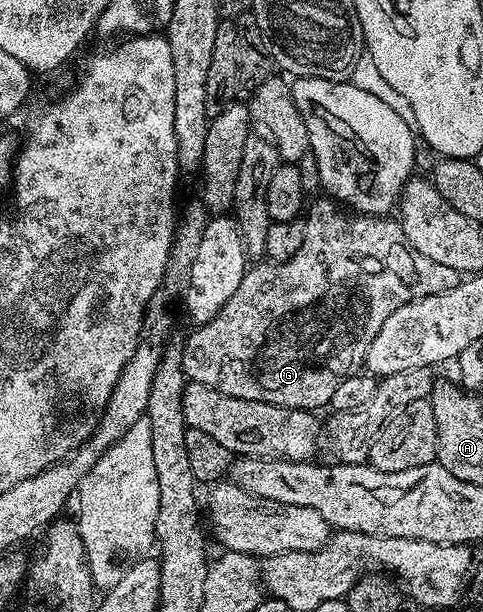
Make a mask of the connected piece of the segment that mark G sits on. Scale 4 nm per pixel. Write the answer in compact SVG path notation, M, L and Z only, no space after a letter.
M323 198L317 203L309 202L307 204L302 249L298 249L298 253L294 253L294 257L279 261L253 262L242 277L242 285L238 285L238 290L231 295L230 301L226 301L226 305L222 305L222 309L218 309L216 316L210 321L191 328L193 331L189 333L188 340L183 340L182 343L184 373L191 382L209 386L210 389L216 389L230 397L242 397L246 401L262 401L310 412L315 412L316 407L327 408L334 397L334 380L346 379L365 366L365 348L374 341L374 337L378 337L378 329L382 329L382 325L386 325L386 317L390 317L390 313L394 313L394 309L398 309L403 303L410 302L411 299L446 293L459 285L462 278L461 272L451 269L447 265L438 265L438 261L433 261L430 257L425 257L422 253L414 250L406 241L404 230L400 228L400 224L395 218L388 217L381 221L373 215L345 213L331 198Z

